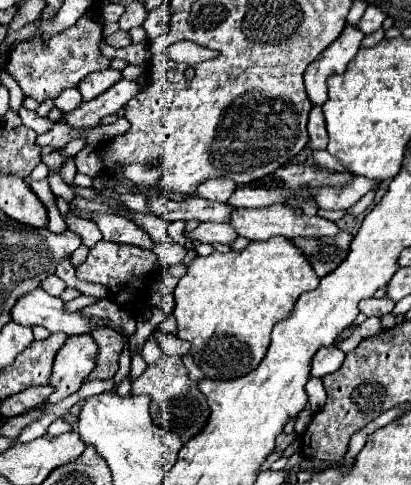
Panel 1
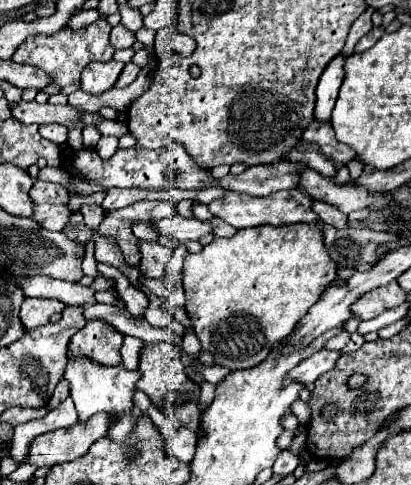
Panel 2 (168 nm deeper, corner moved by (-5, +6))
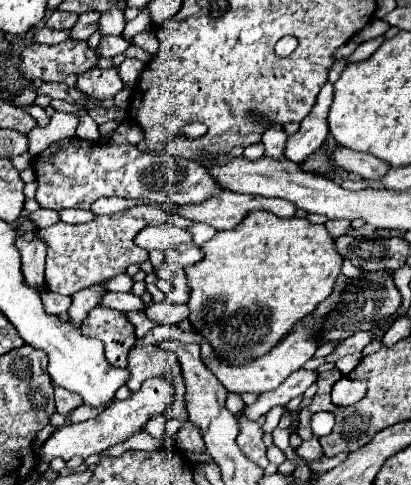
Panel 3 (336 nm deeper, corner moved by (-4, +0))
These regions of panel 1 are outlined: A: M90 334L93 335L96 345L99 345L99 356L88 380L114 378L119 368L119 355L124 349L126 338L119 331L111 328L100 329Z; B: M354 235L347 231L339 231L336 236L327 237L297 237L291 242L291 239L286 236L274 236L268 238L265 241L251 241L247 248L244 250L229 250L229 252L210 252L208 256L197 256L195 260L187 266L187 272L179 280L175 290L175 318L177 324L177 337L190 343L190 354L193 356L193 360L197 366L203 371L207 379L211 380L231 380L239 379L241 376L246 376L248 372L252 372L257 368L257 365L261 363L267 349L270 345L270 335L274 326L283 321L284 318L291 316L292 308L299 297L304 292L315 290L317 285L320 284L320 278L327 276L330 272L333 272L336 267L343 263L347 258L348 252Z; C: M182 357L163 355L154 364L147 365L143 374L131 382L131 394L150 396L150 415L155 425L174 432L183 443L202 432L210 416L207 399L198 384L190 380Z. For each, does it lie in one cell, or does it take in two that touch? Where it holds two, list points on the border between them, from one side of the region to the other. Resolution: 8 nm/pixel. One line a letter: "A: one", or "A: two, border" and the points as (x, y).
A: one
B: two, border (291, 243), (294, 243), (303, 252), (303, 255), (319, 278)
C: one

